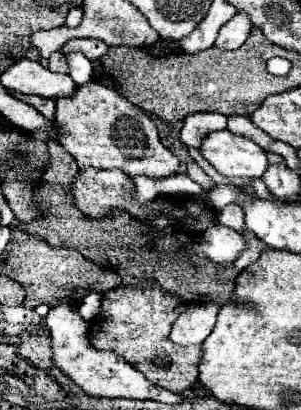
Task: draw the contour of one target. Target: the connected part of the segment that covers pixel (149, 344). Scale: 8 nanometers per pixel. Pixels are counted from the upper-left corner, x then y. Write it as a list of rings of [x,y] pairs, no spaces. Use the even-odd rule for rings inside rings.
[[[158,284],[152,286],[118,286],[112,288],[104,294],[102,298],[102,310],[96,316],[96,320],[90,322],[90,342],[96,350],[110,350],[120,354],[130,366],[134,366],[136,370],[140,370],[152,384],[162,386],[170,392],[182,394],[186,390],[190,390],[194,386],[194,382],[198,380],[198,362],[200,362],[200,352],[202,346],[176,346],[174,342],[170,342],[168,334],[170,334],[170,326],[174,322],[174,318],[188,306],[188,302],[170,296],[166,292],[160,290]]]

